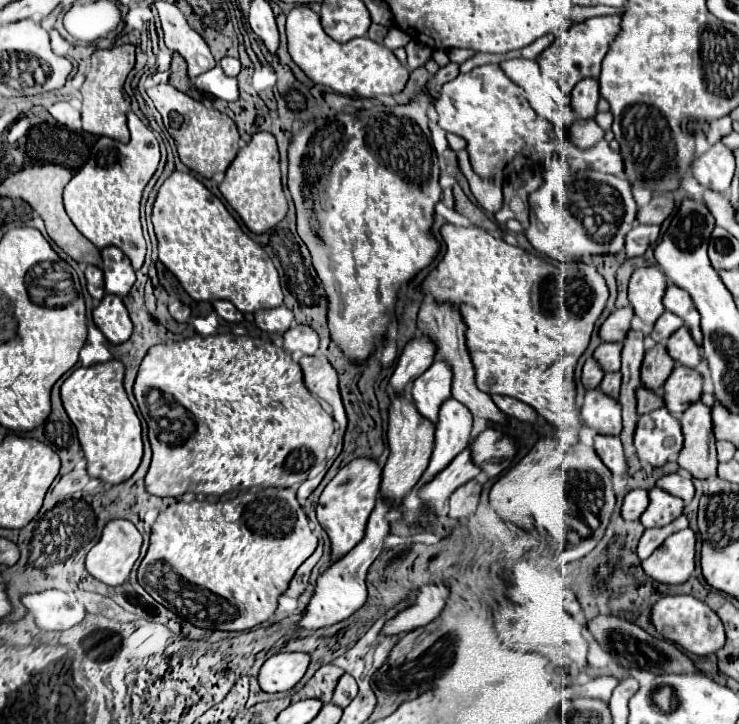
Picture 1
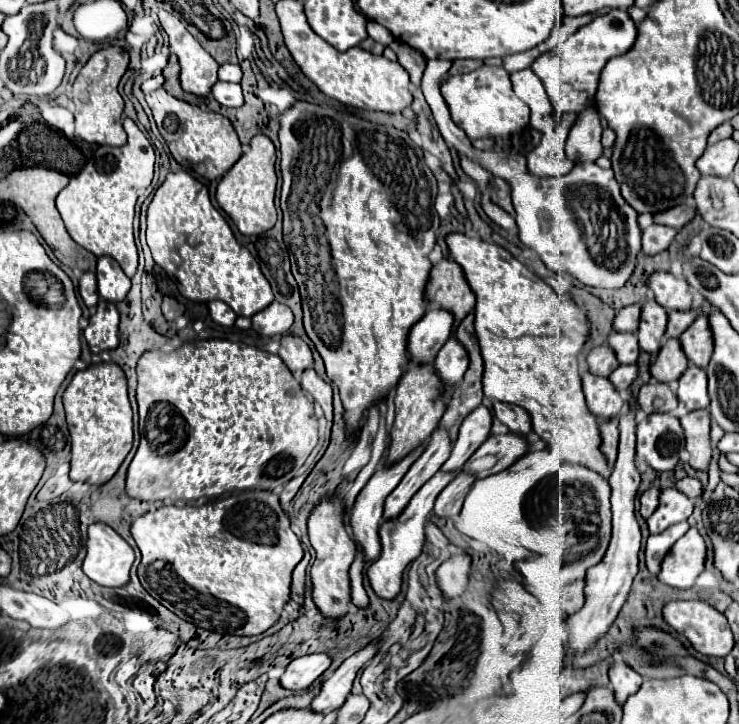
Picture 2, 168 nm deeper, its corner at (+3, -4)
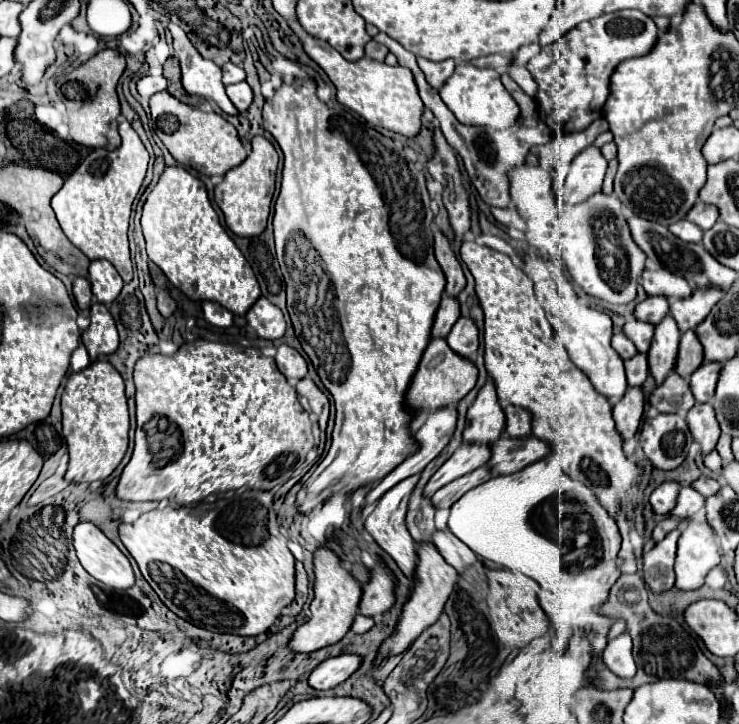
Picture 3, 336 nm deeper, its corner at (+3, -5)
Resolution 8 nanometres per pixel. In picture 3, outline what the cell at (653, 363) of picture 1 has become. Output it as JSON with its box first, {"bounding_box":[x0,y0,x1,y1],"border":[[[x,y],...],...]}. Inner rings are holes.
{"bounding_box":[673,331,703,379],"border":[[[687,331],[681,335],[679,341],[679,353],[677,353],[677,361],[673,371],[677,375],[681,375],[683,379],[689,379],[689,375],[703,363],[703,353],[699,347],[699,341],[695,339],[693,331]]]}

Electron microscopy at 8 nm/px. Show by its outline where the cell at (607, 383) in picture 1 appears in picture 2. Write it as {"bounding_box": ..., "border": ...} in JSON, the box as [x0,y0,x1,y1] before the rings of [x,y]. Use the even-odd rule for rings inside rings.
{"bounding_box":[609,364,639,392],"border":[[[621,364],[617,370],[613,370],[609,380],[617,386],[619,392],[623,392],[633,384],[637,374],[639,374],[639,366],[637,364]]]}

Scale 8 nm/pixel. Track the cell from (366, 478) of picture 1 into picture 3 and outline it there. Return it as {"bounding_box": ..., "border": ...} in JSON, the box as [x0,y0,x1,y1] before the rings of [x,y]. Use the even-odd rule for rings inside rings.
{"bounding_box":[289,545,363,653],"border":[[[327,545],[315,549],[313,565],[315,565],[315,585],[313,585],[315,597],[311,601],[311,617],[307,623],[297,627],[289,643],[291,649],[299,653],[309,653],[343,639],[343,635],[351,629],[351,623],[359,611],[359,601],[363,595],[363,589],[357,583],[357,579],[343,567],[341,557]]]}

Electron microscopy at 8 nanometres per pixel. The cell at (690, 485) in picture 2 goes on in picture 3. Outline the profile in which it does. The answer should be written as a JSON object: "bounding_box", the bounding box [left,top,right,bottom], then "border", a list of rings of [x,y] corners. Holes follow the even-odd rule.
{"bounding_box":[691,477,719,497],"border":[[[699,477],[697,481],[693,481],[691,483],[691,487],[695,487],[695,491],[699,491],[703,497],[711,497],[711,495],[715,495],[717,491],[719,491],[719,481],[715,481],[715,479],[709,479],[709,477]]]}

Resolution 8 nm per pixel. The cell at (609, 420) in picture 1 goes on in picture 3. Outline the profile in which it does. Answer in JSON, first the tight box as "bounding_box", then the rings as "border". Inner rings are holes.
{"bounding_box":[523,255,627,403],"border":[[[527,255],[523,271],[533,279],[535,295],[541,301],[541,305],[547,313],[547,319],[553,325],[559,341],[567,347],[569,359],[581,371],[585,371],[585,375],[589,377],[589,381],[593,383],[597,393],[607,397],[611,403],[619,401],[627,391],[627,381],[625,381],[623,361],[619,359],[619,355],[615,355],[615,351],[611,349],[611,343],[609,343],[611,341],[611,317],[607,313],[595,311],[591,307],[579,305],[577,295],[567,277],[567,271],[565,271],[563,263],[559,263],[559,259],[547,263],[535,255]]]}

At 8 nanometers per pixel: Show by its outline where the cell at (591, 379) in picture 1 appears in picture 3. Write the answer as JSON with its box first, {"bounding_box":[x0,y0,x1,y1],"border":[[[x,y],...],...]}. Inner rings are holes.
{"bounding_box":[611,335,637,361],"border":[[[613,335],[613,339],[611,339],[611,347],[619,353],[619,357],[625,361],[625,359],[631,359],[637,351],[635,351],[635,347],[633,347],[633,343],[625,337],[625,335]]]}

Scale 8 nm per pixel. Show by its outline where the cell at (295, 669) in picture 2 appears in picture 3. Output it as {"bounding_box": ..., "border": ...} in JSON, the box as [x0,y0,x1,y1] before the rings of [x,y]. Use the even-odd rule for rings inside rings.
{"bounding_box":[307,655,359,689],"border":[[[339,655],[339,657],[329,657],[323,663],[319,663],[307,677],[309,687],[313,689],[331,689],[345,679],[349,679],[357,667],[359,667],[359,657],[357,655]]]}

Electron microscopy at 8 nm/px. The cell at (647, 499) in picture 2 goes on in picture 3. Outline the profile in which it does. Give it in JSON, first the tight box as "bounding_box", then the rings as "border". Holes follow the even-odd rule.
{"bounding_box":[649,481,679,515],"border":[[[675,481],[661,483],[649,497],[649,503],[653,507],[653,513],[665,515],[675,507],[675,499],[679,495],[679,485]]]}

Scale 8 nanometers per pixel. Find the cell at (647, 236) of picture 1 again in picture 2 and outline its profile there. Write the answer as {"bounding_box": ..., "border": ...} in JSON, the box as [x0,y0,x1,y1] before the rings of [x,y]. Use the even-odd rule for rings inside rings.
{"bounding_box":[643,224,677,254],"border":[[[653,224],[647,230],[643,230],[643,254],[657,254],[669,248],[673,238],[677,236],[675,228]]]}

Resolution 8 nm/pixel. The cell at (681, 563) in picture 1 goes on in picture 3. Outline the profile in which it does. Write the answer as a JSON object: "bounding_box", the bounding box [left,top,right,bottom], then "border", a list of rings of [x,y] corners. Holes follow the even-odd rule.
{"bounding_box":[675,523,719,589],"border":[[[689,523],[677,543],[675,587],[699,589],[705,575],[719,565],[719,547],[707,523]]]}

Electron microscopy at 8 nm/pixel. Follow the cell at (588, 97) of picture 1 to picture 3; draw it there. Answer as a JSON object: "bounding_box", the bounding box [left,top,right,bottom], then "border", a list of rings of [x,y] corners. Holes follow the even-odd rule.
{"bounding_box":[561,145,607,203],"border":[[[595,145],[585,147],[573,161],[567,173],[567,183],[561,193],[561,203],[581,203],[601,189],[603,177],[607,171],[607,161],[601,155],[601,149]]]}

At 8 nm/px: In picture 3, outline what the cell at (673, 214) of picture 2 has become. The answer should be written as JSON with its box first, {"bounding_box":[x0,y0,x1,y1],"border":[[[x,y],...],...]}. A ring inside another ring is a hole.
{"bounding_box":[685,201,719,231],"border":[[[697,201],[697,203],[689,209],[689,213],[685,215],[687,221],[699,225],[703,231],[711,229],[711,227],[715,225],[717,217],[719,217],[719,211],[715,211],[715,207],[711,207],[711,205],[703,203],[703,201]]]}

